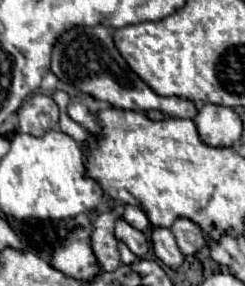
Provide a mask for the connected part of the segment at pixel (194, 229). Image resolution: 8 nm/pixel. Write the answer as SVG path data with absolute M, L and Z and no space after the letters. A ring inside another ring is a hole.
M176 218L170 230L172 230L182 254L194 254L202 246L206 246L206 240L202 238L200 226L188 218Z

